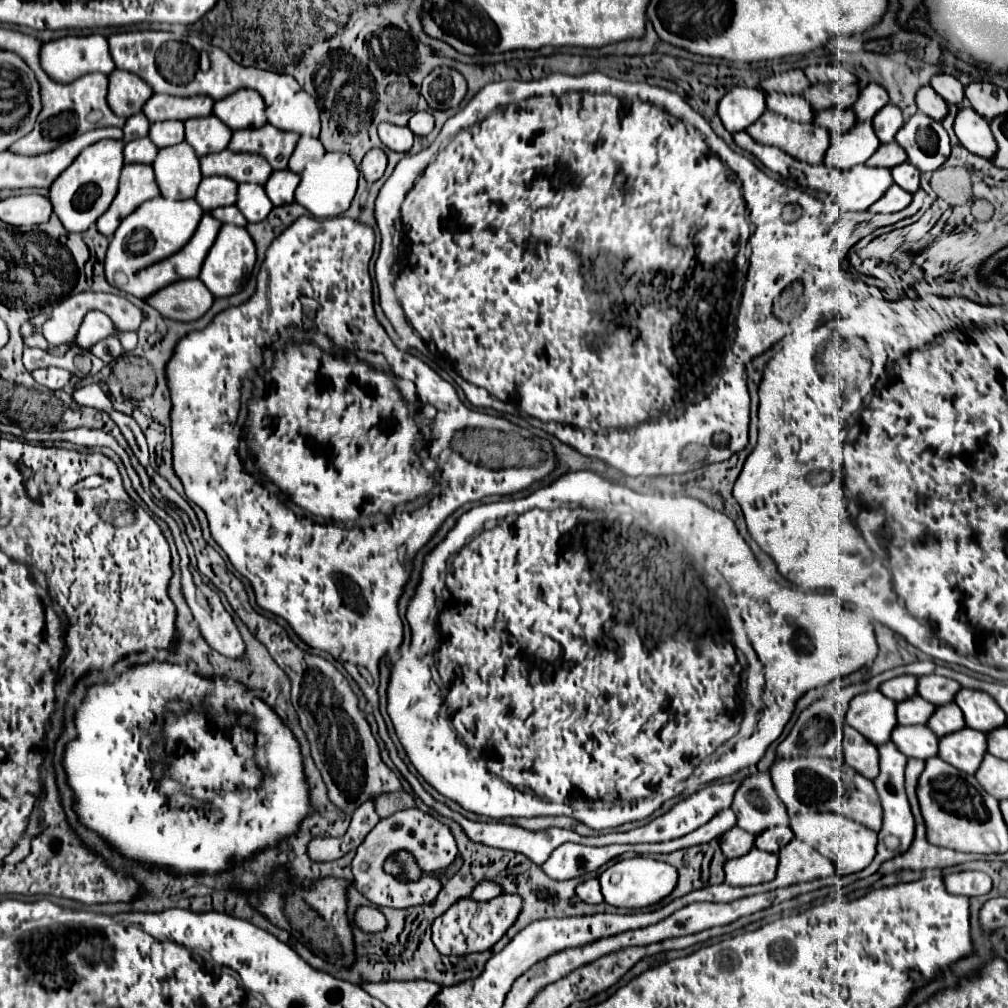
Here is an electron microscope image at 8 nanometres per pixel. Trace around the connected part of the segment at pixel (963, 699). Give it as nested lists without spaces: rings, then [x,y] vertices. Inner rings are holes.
[[[961,689],[955,697],[955,703],[961,707],[967,727],[989,733],[991,729],[997,729],[1005,725],[1005,711],[989,697],[985,691],[975,689]]]

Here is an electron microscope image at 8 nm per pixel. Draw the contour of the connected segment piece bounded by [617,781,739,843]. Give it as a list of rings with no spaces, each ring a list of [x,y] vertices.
[[[739,781],[707,785],[705,789],[701,789],[701,791],[693,793],[693,795],[685,797],[683,801],[679,801],[665,815],[661,815],[661,817],[653,819],[651,823],[643,825],[641,829],[631,829],[631,831],[619,833],[619,841],[617,843],[659,843],[659,841],[669,841],[669,839],[675,839],[675,837],[683,837],[683,835],[695,831],[697,827],[705,825],[721,809],[727,809],[731,805],[731,801],[733,801],[733,793],[737,791],[737,787],[739,787]]]

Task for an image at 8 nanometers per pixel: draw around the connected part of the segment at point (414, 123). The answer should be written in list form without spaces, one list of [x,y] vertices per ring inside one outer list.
[[[417,111],[417,113],[409,119],[409,129],[411,129],[413,133],[425,137],[425,135],[431,133],[433,123],[435,123],[435,119],[433,119],[431,113],[427,113],[427,111]]]

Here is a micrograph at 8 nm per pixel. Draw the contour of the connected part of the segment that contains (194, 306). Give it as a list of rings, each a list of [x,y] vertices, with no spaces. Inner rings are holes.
[[[183,279],[155,291],[145,301],[167,319],[195,321],[211,307],[213,295],[199,279]]]

